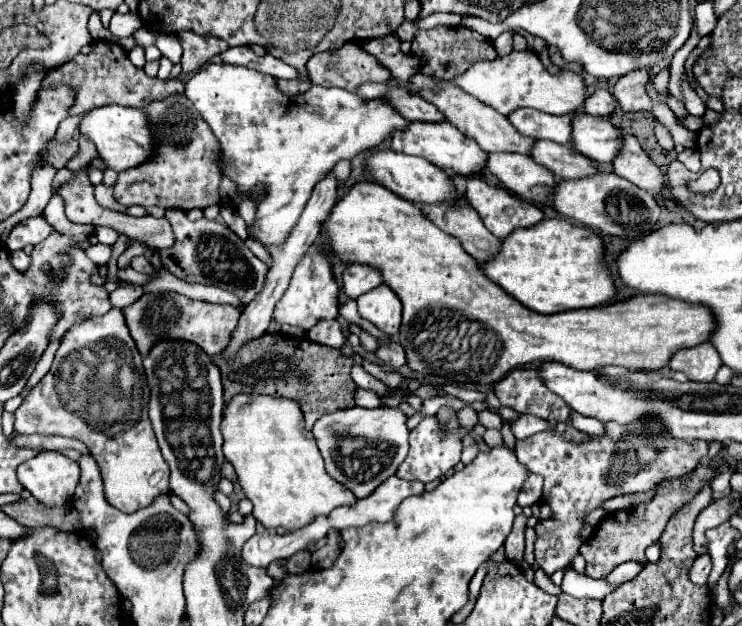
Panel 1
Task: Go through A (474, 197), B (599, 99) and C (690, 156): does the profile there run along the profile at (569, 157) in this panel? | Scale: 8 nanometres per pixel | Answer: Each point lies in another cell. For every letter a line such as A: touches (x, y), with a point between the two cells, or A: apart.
A: apart
B: apart
C: apart

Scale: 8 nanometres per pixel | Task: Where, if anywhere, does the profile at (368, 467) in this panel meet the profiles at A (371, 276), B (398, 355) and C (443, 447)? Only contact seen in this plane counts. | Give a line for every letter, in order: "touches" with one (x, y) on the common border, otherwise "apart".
A: apart
B: apart
C: touches (407, 453)

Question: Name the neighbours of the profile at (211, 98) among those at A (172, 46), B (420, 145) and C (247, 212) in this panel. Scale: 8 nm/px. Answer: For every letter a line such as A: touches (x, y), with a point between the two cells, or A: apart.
A: apart
B: touches (398, 129)
C: touches (254, 213)

